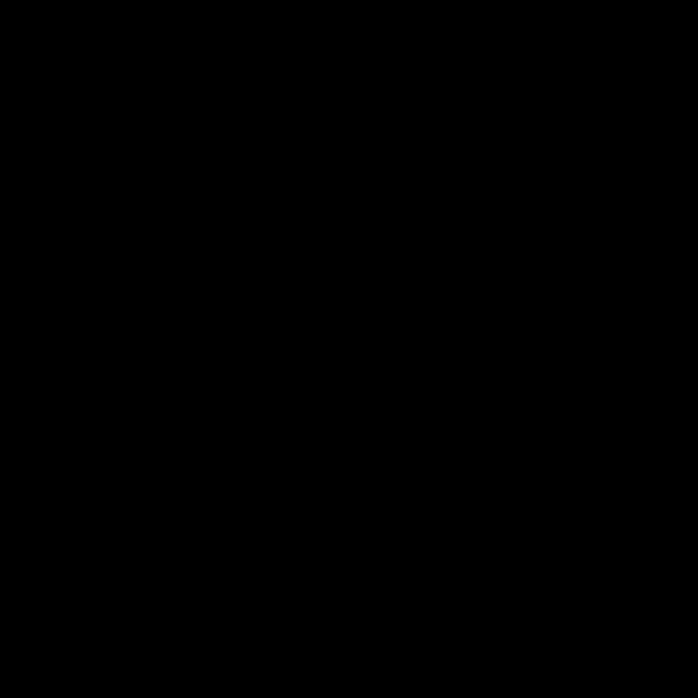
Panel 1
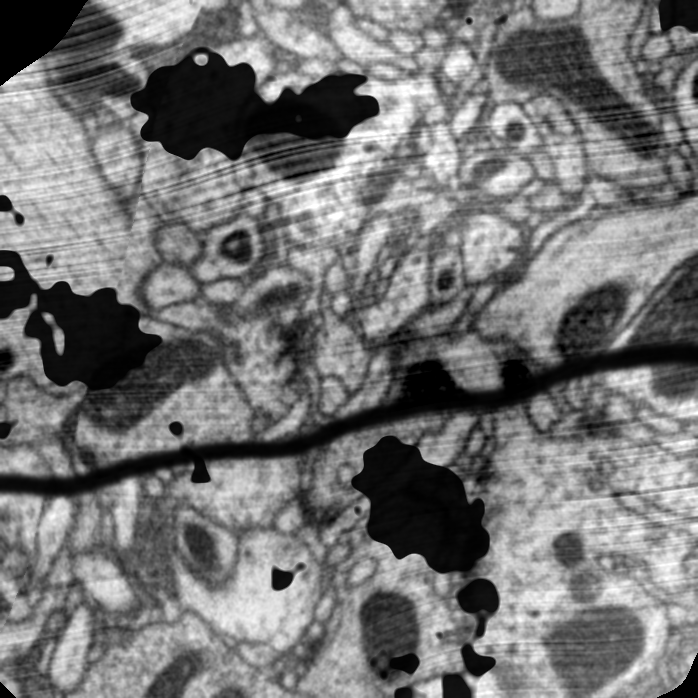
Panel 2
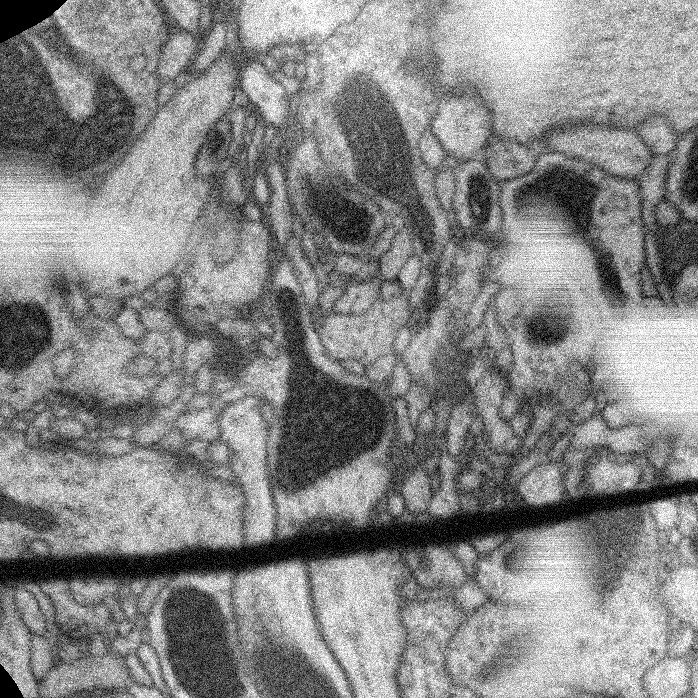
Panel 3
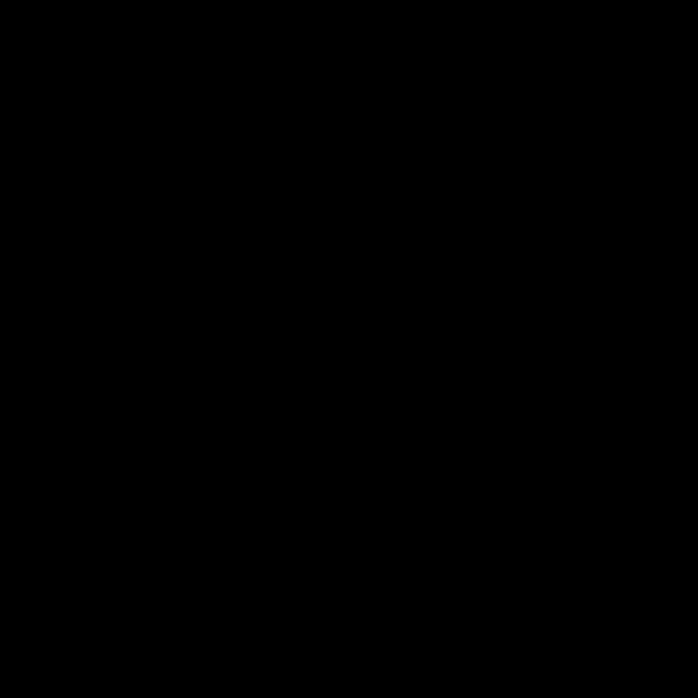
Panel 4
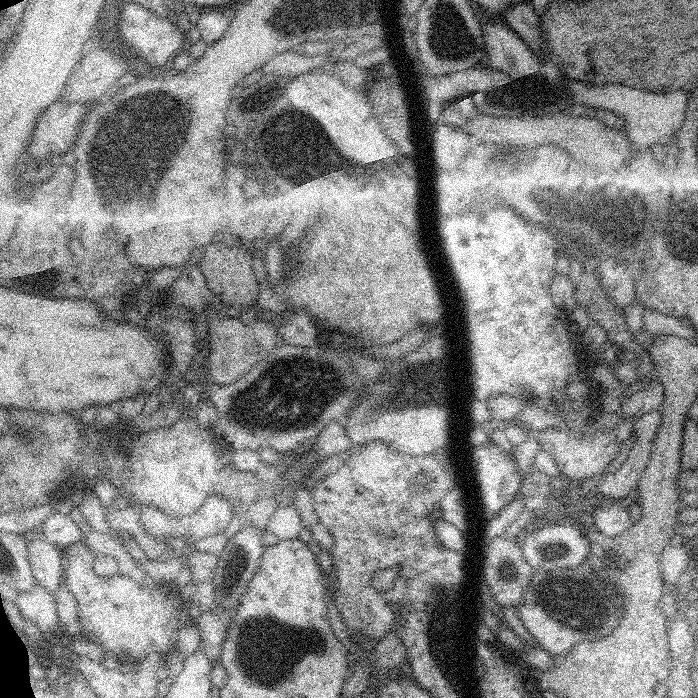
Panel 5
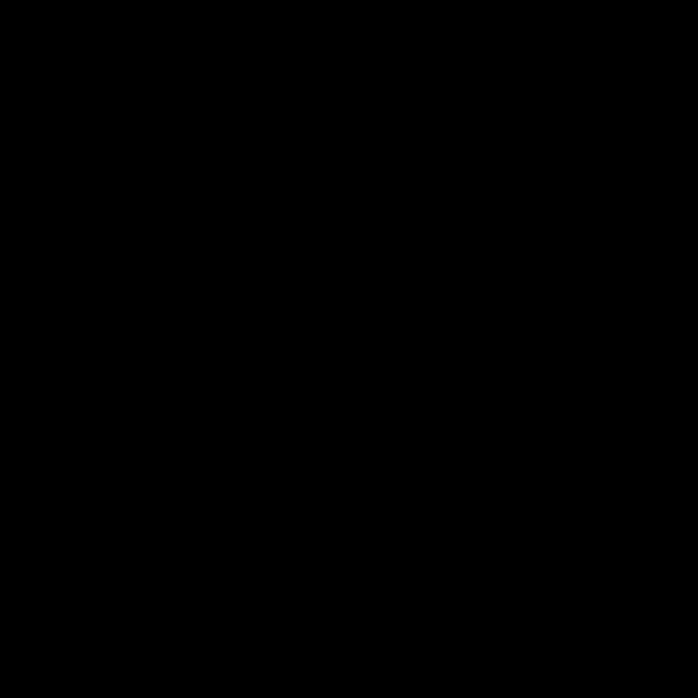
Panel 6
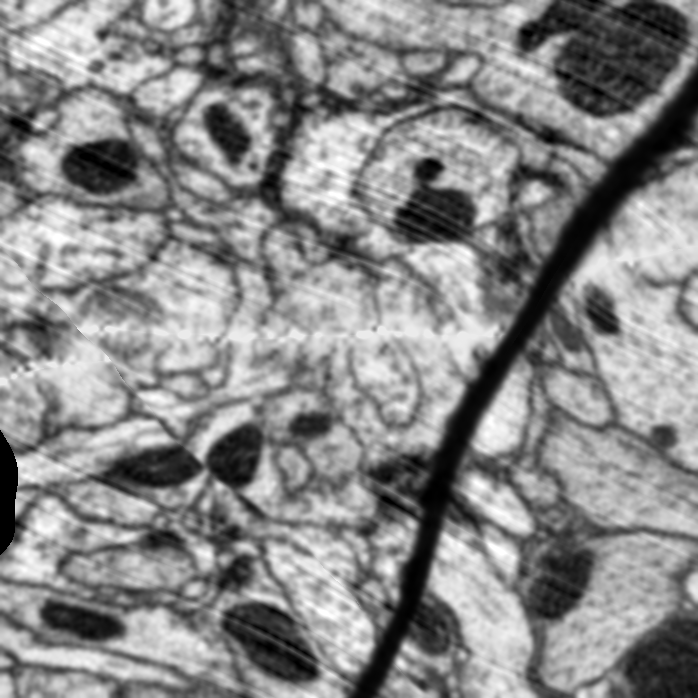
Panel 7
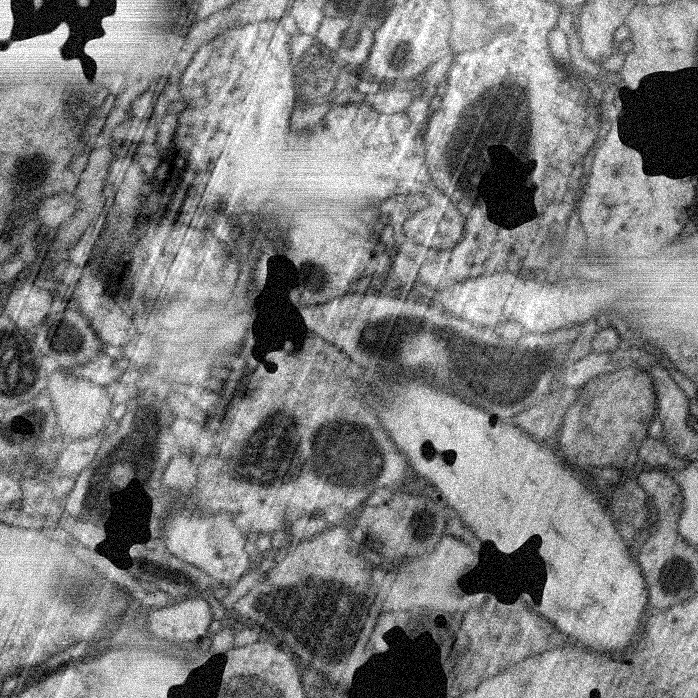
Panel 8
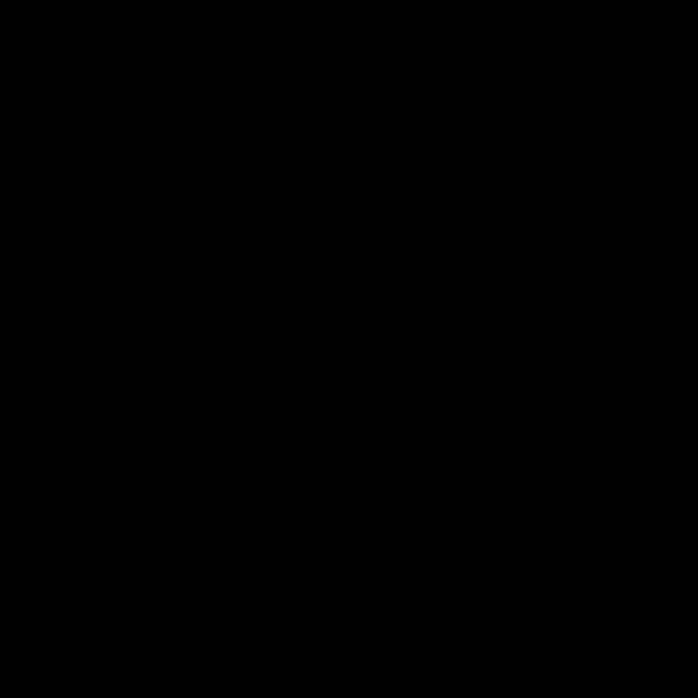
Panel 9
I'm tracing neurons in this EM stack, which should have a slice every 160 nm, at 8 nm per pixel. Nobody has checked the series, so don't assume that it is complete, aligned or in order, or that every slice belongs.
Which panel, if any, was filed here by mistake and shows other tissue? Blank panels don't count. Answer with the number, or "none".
7

